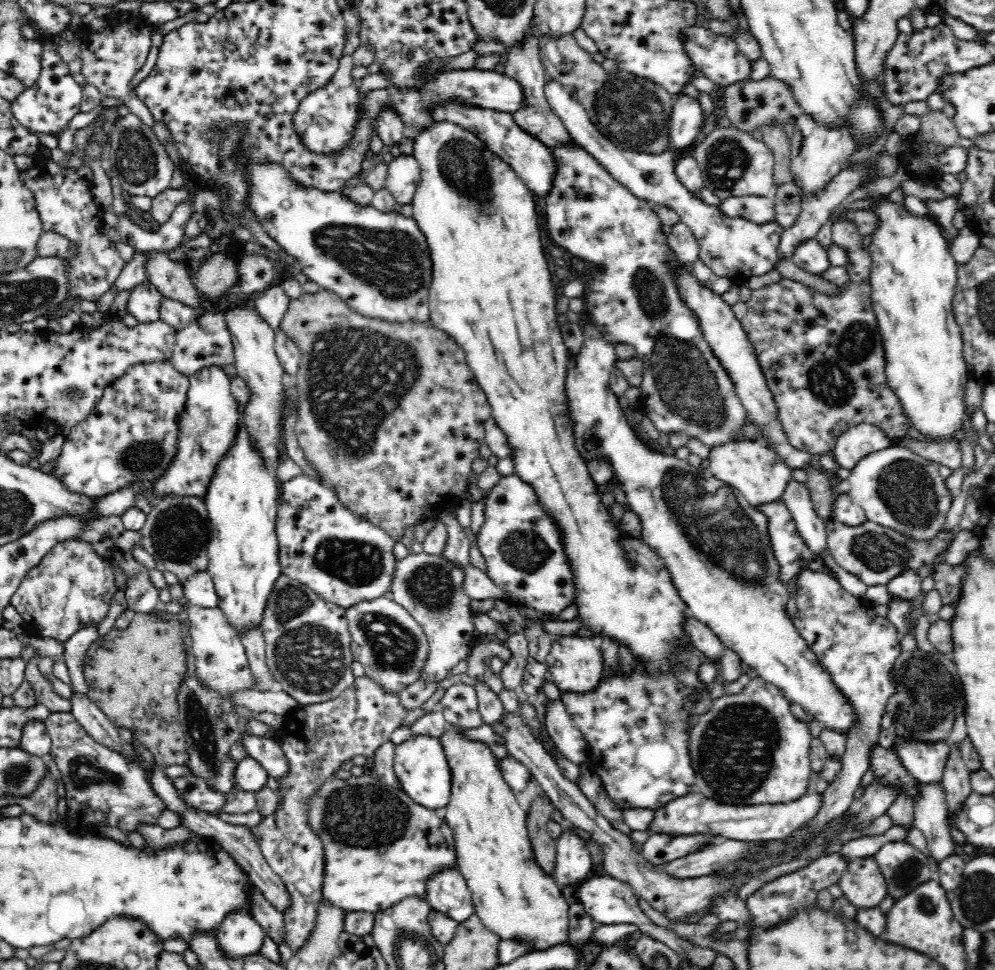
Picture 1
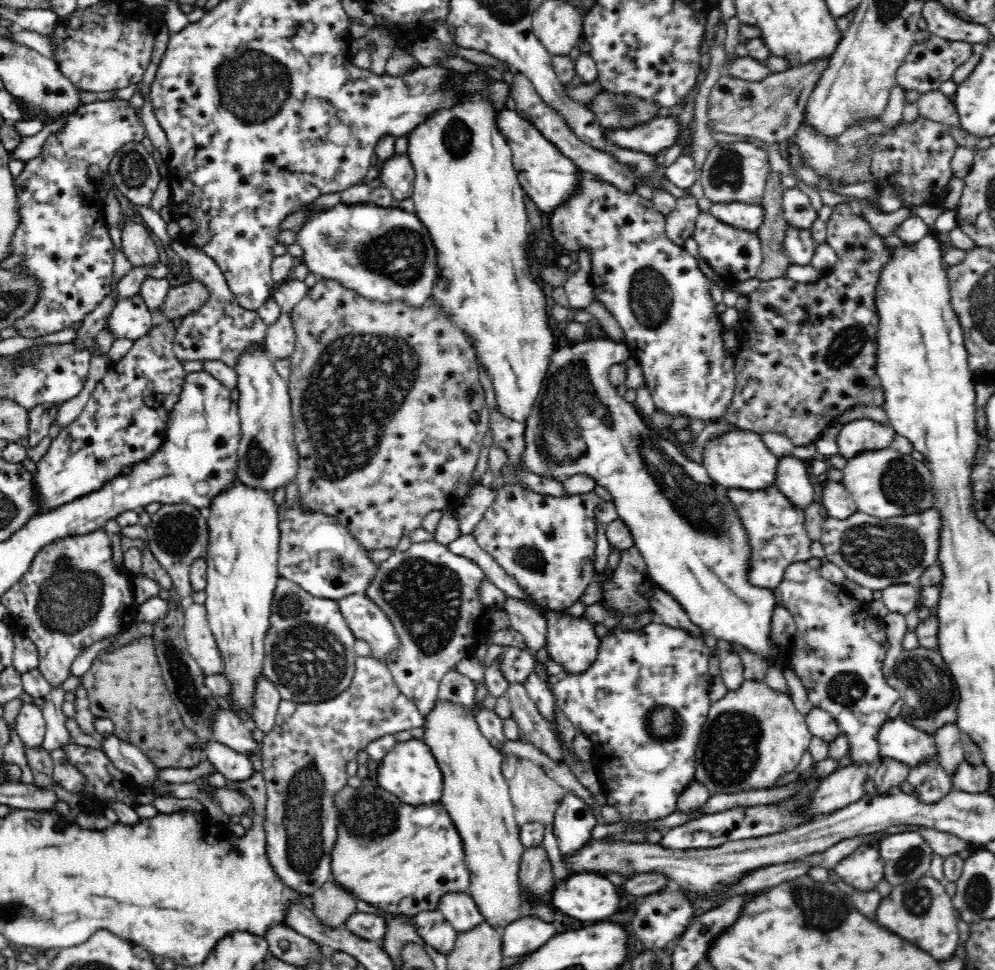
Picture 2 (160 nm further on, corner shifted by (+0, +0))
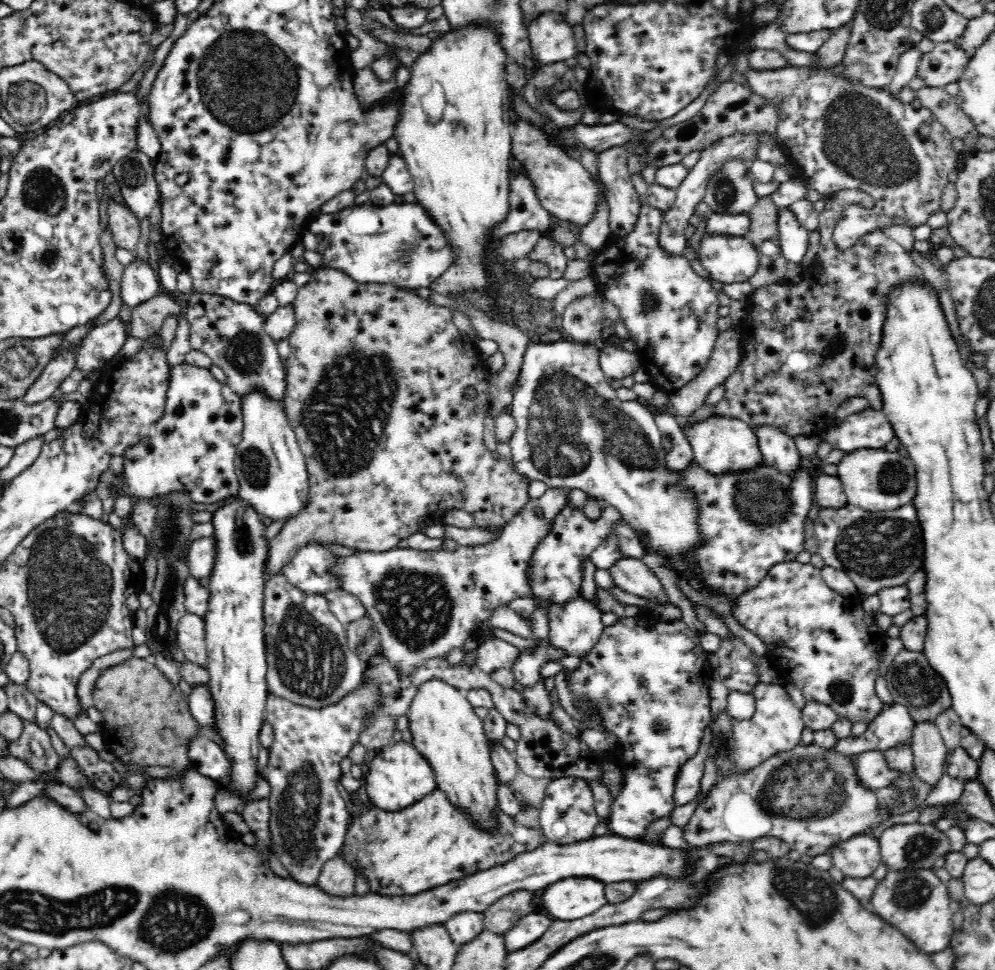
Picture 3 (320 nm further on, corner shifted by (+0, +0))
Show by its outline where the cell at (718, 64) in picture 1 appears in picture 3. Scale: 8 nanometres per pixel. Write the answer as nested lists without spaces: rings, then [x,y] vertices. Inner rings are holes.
[[[842,62],[828,69],[792,67],[776,70],[776,72],[755,72],[755,70],[752,69],[746,72],[746,79],[751,87],[751,91],[758,94],[761,98],[764,98],[769,104],[775,107],[775,110],[777,110],[779,119],[778,122],[776,122],[777,132],[775,133],[775,139],[788,148],[787,153],[790,153],[791,162],[799,169],[804,178],[804,182],[809,188],[823,194],[832,194],[844,189],[858,189],[873,196],[874,212],[872,214],[874,218],[863,223],[852,223],[845,221],[846,219],[843,217],[834,227],[832,231],[832,241],[834,245],[836,245],[838,251],[851,250],[851,248],[859,242],[860,238],[867,235],[868,232],[879,230],[879,228],[884,226],[904,225],[917,227],[926,223],[931,215],[939,212],[941,208],[942,190],[944,190],[944,186],[949,183],[949,172],[956,166],[956,162],[960,157],[960,153],[956,152],[953,148],[954,136],[946,131],[946,128],[938,122],[936,116],[934,116],[928,108],[922,106],[918,98],[915,98],[912,102],[908,102],[908,104],[902,103],[898,96],[894,95],[894,93],[889,90],[888,86],[885,88],[864,87],[864,84],[860,83],[860,81],[850,81],[846,79],[846,77],[844,77],[844,72],[846,72],[846,67],[844,67]]]

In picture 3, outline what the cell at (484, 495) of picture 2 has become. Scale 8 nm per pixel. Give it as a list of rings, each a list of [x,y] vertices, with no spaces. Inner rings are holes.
[[[534,338],[522,357],[522,365],[518,374],[512,402],[506,408],[515,418],[516,428],[508,442],[511,448],[513,463],[518,472],[526,475],[531,481],[541,480],[552,488],[578,488],[590,497],[604,500],[616,507],[621,518],[630,525],[639,536],[645,536],[658,555],[672,567],[680,582],[682,593],[694,605],[706,605],[716,617],[721,614],[733,616],[731,596],[715,594],[705,588],[697,578],[697,569],[687,566],[678,560],[685,550],[698,547],[698,509],[692,491],[680,491],[676,480],[676,471],[666,473],[662,464],[666,453],[660,447],[660,430],[654,417],[644,402],[638,399],[624,402],[616,396],[616,389],[610,387],[606,376],[600,368],[598,350],[593,344],[566,342],[564,340],[540,343]]]

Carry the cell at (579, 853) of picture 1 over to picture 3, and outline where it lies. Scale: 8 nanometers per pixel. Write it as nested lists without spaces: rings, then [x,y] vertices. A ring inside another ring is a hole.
[[[572,776],[550,778],[539,810],[539,827],[550,842],[564,845],[588,840],[594,837],[592,832],[597,824],[594,795],[588,782]]]

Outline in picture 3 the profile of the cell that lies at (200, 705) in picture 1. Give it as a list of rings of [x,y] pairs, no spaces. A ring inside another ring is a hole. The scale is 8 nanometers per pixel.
[[[172,490],[172,492],[166,492],[166,494],[158,494],[156,498],[158,498],[157,504],[154,504],[156,506],[156,520],[154,520],[154,526],[150,536],[146,536],[147,550],[150,550],[152,555],[154,555],[154,559],[156,560],[156,570],[158,571],[154,589],[150,593],[152,606],[145,611],[148,618],[147,630],[145,633],[146,644],[151,650],[151,657],[155,665],[164,673],[164,677],[166,677],[174,687],[178,688],[178,683],[182,680],[178,668],[180,668],[180,664],[186,660],[186,657],[184,657],[184,653],[182,653],[182,651],[178,649],[178,645],[176,645],[176,628],[178,622],[180,622],[180,618],[187,613],[185,608],[184,586],[186,580],[191,576],[187,562],[188,551],[185,554],[185,549],[187,548],[187,543],[192,542],[190,541],[192,526],[198,522],[192,520],[191,515],[194,510],[190,507],[192,500],[187,492],[184,492],[183,490]]]

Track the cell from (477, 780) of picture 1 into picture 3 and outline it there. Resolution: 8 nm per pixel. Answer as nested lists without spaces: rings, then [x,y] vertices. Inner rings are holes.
[[[438,678],[423,681],[416,695],[412,696],[406,717],[412,746],[430,763],[436,775],[437,788],[446,793],[452,804],[465,808],[476,827],[492,831],[497,826],[497,820],[492,816],[498,805],[498,777],[482,721],[474,713],[474,707],[463,691]]]

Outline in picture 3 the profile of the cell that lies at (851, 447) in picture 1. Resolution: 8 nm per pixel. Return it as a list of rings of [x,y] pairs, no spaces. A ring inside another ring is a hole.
[[[869,406],[856,414],[848,414],[839,427],[828,429],[822,439],[833,448],[849,453],[861,448],[882,449],[894,437],[894,429],[886,415]]]

